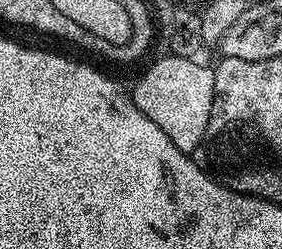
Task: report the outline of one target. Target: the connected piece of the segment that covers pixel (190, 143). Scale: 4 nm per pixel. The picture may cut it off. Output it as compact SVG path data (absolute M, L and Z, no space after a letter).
M165 56L135 83L132 88L134 106L144 111L144 115L148 115L148 119L152 119L182 153L193 154L202 144L208 115L212 115L214 71L209 64L201 65L198 59Z

